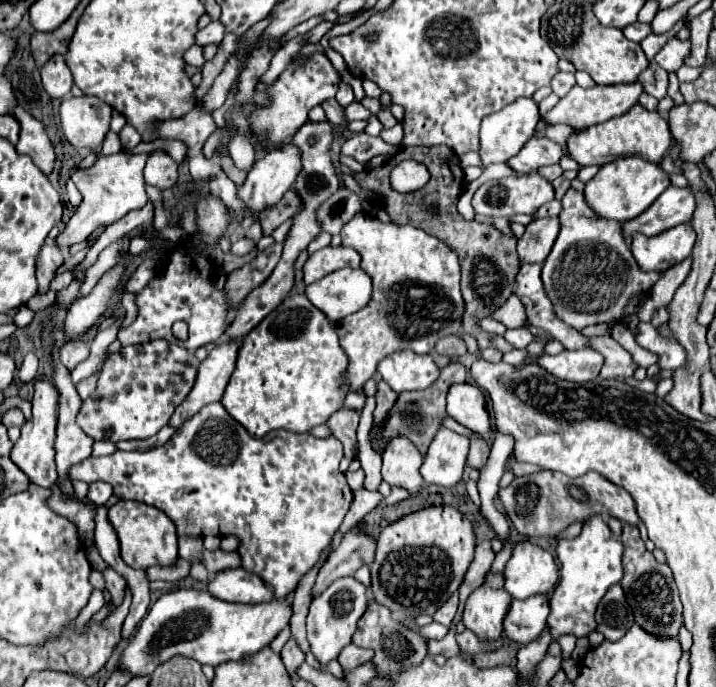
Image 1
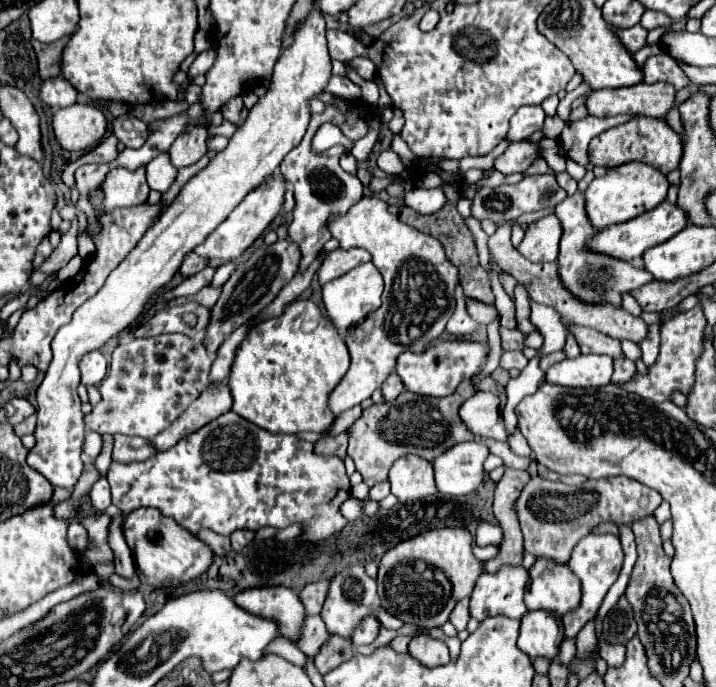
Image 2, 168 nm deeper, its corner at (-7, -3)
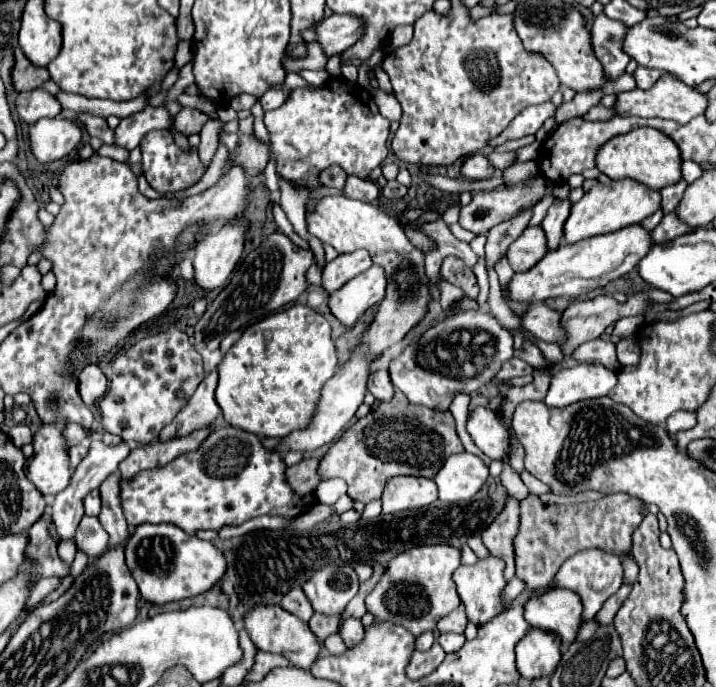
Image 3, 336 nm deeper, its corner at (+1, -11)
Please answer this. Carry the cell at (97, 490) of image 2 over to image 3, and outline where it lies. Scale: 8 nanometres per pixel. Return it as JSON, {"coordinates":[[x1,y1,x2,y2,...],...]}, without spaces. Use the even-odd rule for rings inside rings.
{"coordinates":[[94,489,86,495,84,509,86,509,86,515,98,515,100,513,100,491,98,489]]}

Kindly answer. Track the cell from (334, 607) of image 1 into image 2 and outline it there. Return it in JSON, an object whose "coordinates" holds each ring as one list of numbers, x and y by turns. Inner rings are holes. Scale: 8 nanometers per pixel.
{"coordinates":[[352,565,352,567,342,569,340,573,336,573,330,579,328,595,326,595,326,601,324,601,320,615,322,615,330,635,340,635,340,637,350,639,356,623,360,623,360,619,364,615,376,613,378,607,380,607,380,597,376,593,376,581,366,575,364,565]]}

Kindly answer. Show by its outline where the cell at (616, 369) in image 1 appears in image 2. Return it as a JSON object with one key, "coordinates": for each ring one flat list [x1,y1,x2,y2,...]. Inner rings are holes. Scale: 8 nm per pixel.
{"coordinates":[[570,323,566,329,568,329,568,333,574,335,574,339,578,341,582,353,604,353,604,355,610,355,614,359,622,355,620,341,610,337,610,335,604,335,596,329,580,327,580,325,574,325,574,323]]}

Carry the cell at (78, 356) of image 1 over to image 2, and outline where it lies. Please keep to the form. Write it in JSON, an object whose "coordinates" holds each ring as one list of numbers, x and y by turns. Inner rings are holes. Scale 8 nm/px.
{"coordinates":[[92,351,92,353,84,355,84,359,80,363,82,385,86,385,86,387,100,385,100,381,106,377,106,369,108,369,108,363,100,351]]}

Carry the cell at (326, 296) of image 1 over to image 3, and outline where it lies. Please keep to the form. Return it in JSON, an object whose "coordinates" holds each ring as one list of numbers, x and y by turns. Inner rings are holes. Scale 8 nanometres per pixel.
{"coordinates":[[372,265,368,271,356,275,344,287,330,293,328,307,330,313,346,327,352,327,360,315,372,309,382,297,386,289,384,269]]}

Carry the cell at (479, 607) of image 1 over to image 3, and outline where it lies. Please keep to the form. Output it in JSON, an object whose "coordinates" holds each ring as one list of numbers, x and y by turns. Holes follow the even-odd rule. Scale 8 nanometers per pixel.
{"coordinates":[[490,555,486,559,480,559,474,565,460,565,454,573,454,583,458,587,458,595,460,595,462,603,466,605,468,621,478,625,478,627,488,623,488,619,494,619,508,609,508,603,504,603,504,599,502,599,502,591,508,583,504,579,504,561,502,559,496,559]]}

